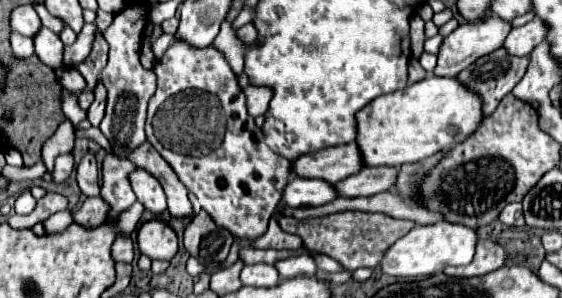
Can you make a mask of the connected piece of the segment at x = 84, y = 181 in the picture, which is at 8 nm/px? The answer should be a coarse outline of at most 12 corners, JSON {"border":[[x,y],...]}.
{"border":[[87,154],[77,166],[77,182],[85,196],[97,196],[97,164]]}

